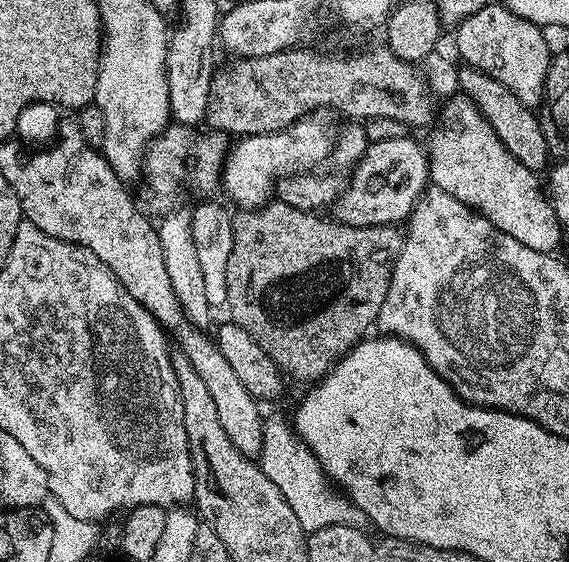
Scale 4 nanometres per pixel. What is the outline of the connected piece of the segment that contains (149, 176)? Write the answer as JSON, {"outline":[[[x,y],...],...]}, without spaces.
{"outline":[[[176,122],[170,123],[165,131],[160,132],[155,139],[149,141],[143,161],[143,177],[149,183],[153,192],[161,192],[165,183],[176,174],[177,168],[185,171],[185,180],[193,192],[198,192],[201,198],[212,197],[213,191],[220,189],[223,184],[223,169],[225,158],[229,155],[231,140],[224,136],[224,131],[209,130],[206,136],[196,136],[192,127]]]}

